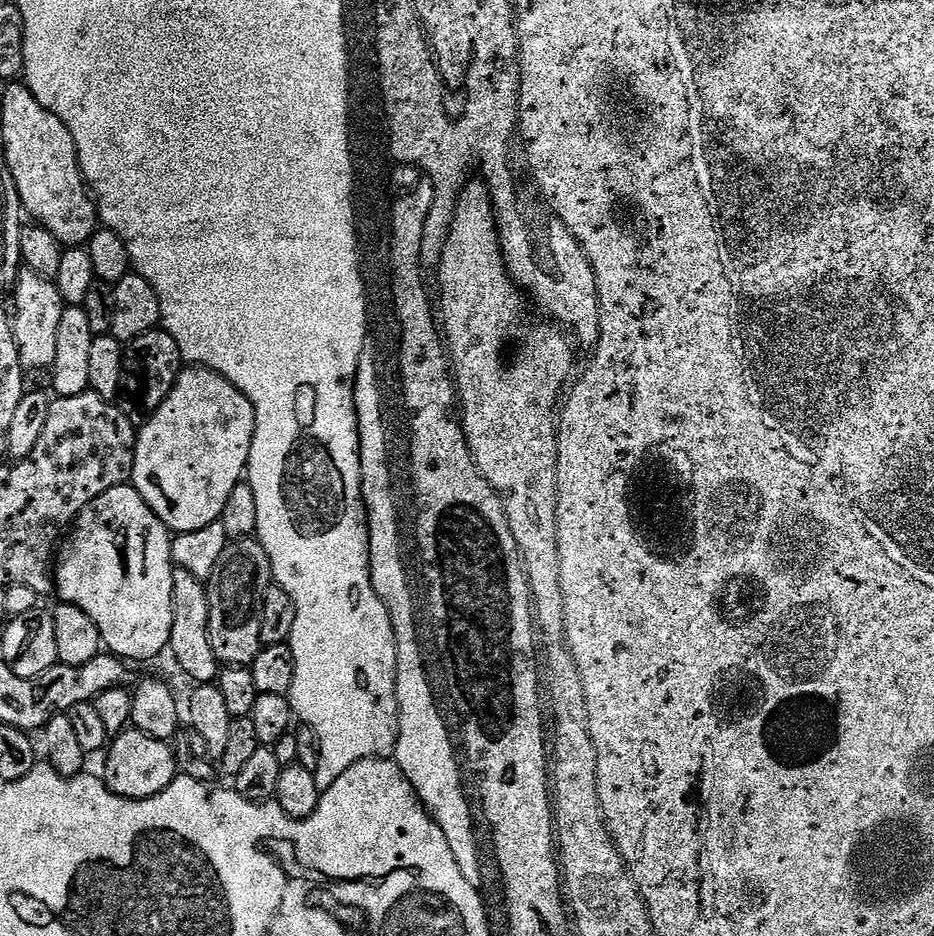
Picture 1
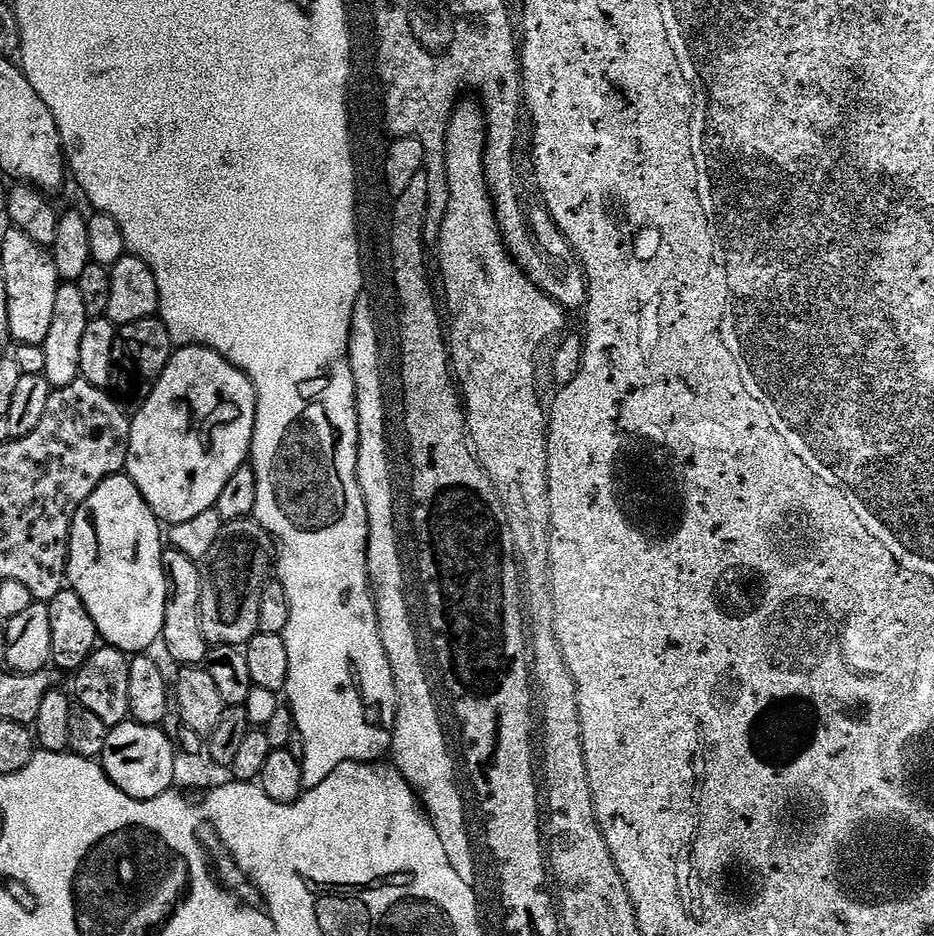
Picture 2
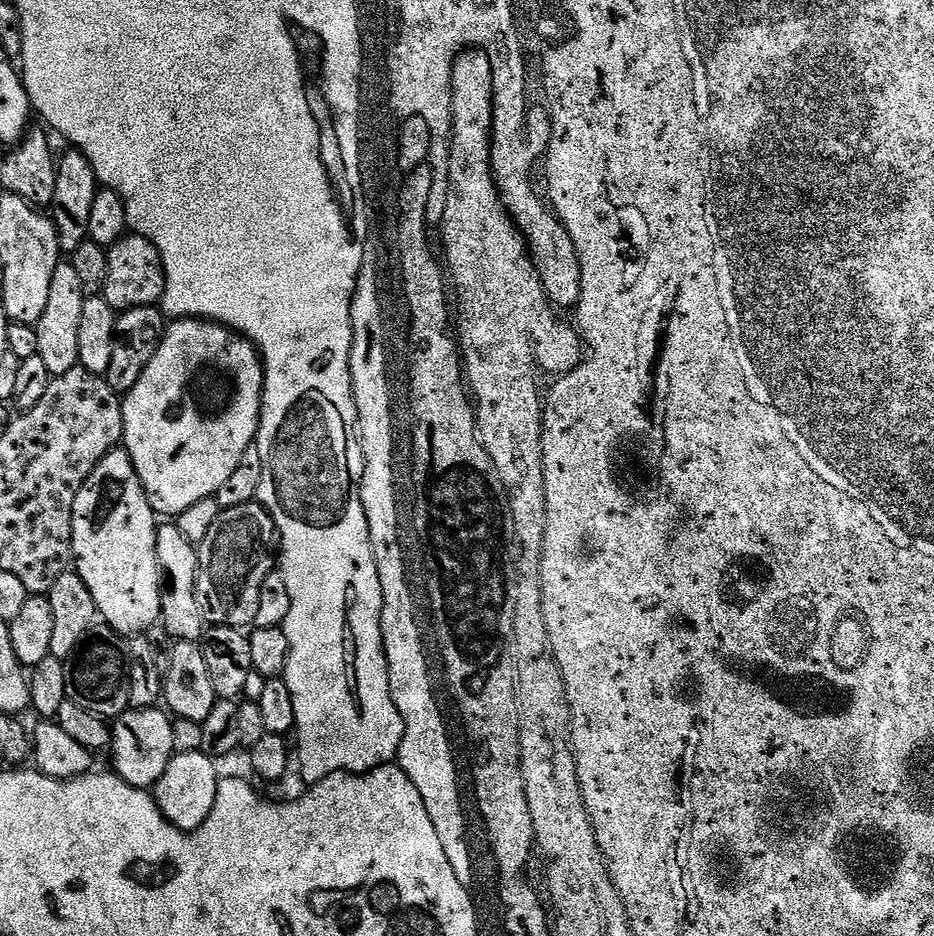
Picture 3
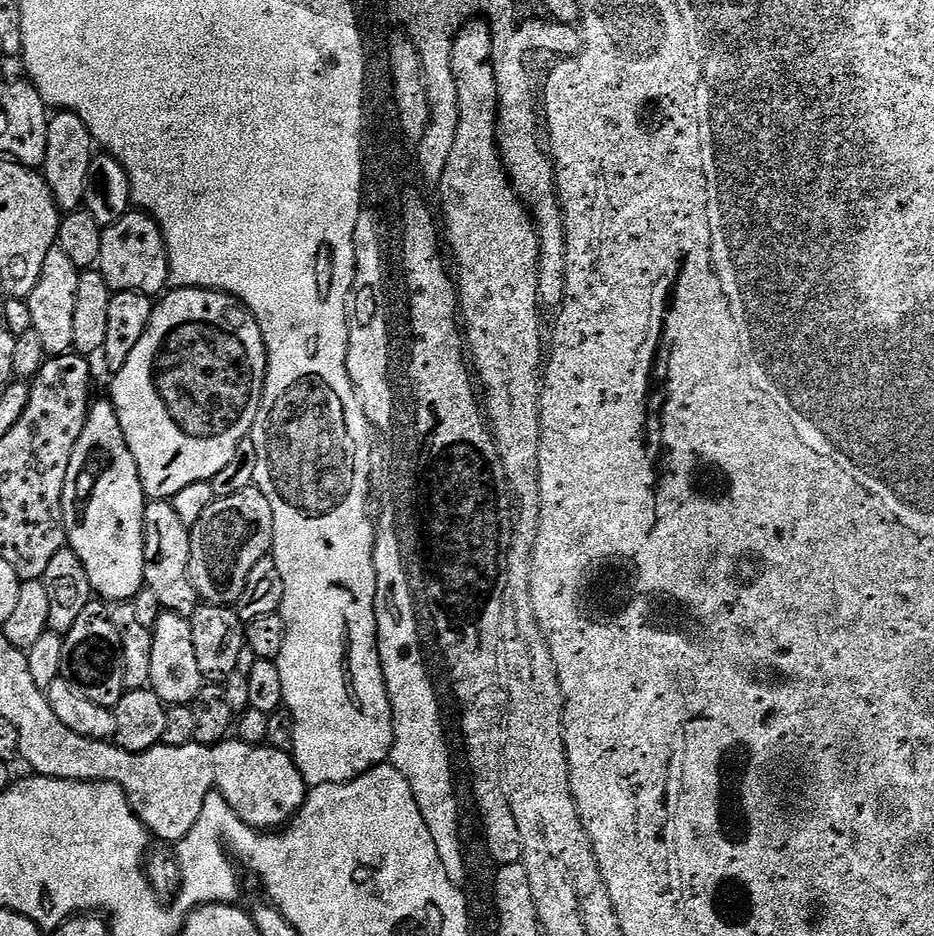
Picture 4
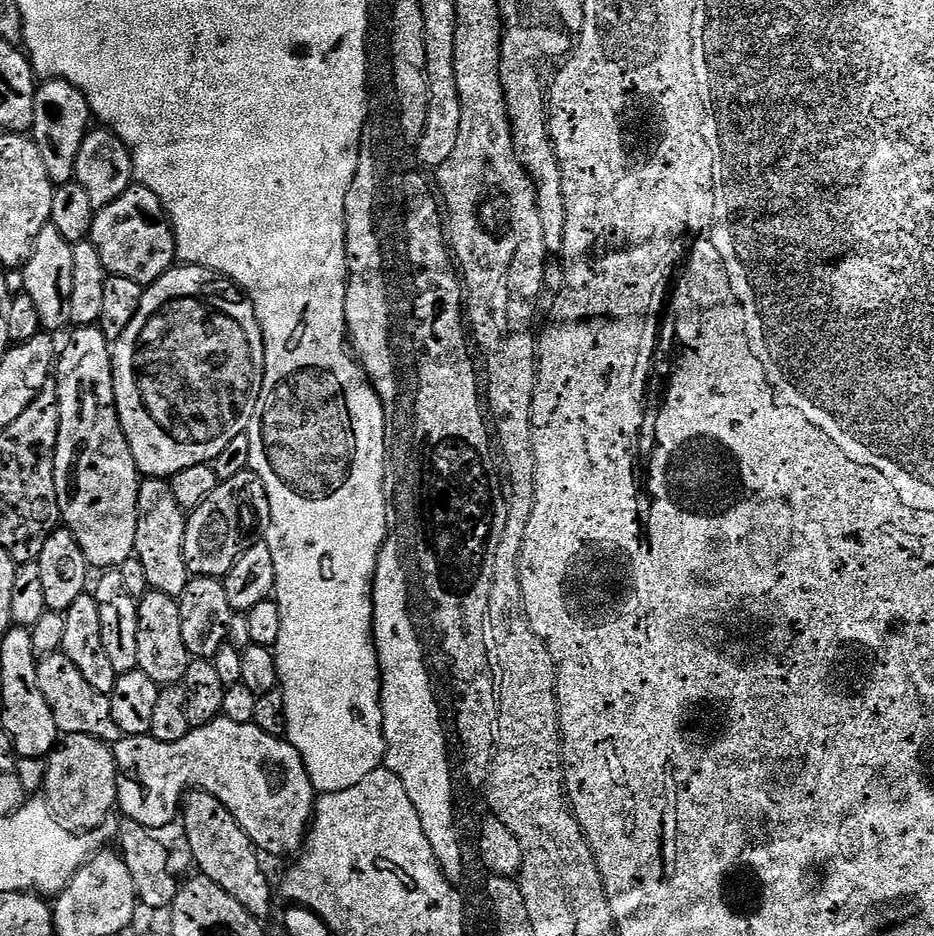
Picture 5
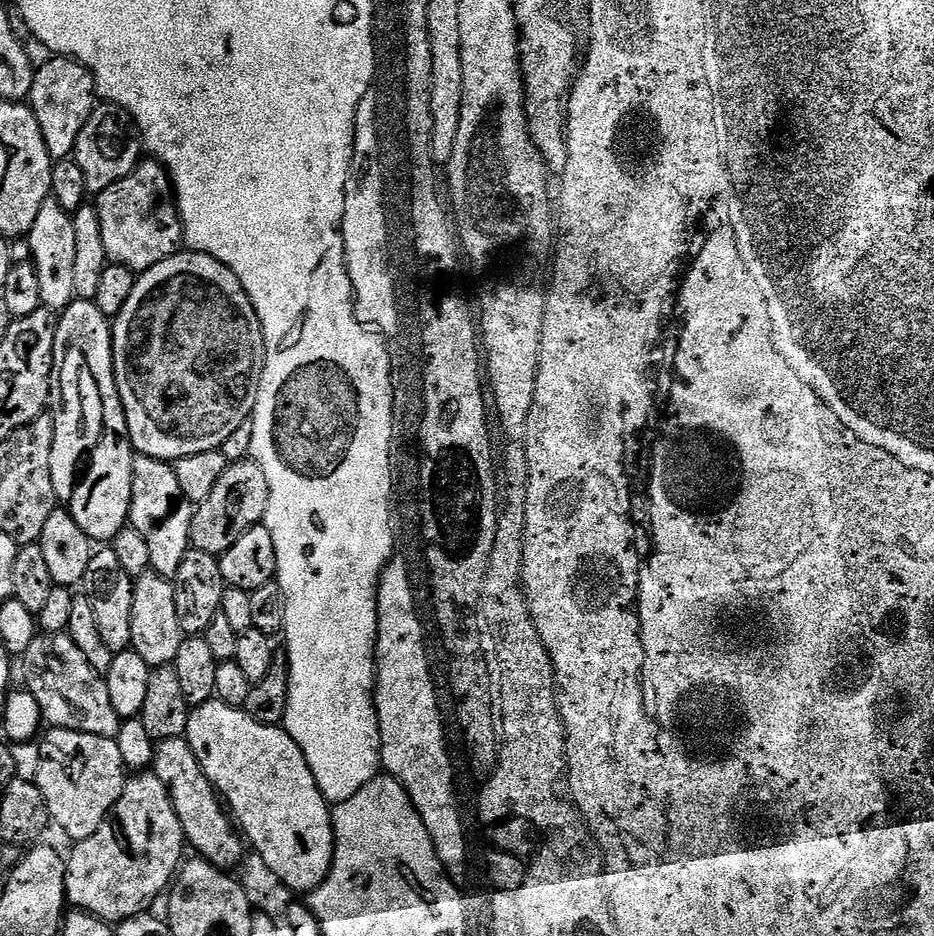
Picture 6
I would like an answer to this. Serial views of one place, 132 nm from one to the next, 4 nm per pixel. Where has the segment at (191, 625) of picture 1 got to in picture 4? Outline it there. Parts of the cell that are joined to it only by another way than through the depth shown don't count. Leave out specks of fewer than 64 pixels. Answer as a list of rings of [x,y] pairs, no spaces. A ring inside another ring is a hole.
[[[153,500],[144,506],[144,582],[147,591],[163,611],[191,617],[201,607],[200,595],[190,578],[192,534],[167,500]]]

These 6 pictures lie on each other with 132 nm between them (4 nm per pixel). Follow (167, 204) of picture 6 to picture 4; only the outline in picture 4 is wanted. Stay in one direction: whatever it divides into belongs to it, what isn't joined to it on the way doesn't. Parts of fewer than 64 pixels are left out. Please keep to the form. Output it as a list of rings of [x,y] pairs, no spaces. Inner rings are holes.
[[[130,210],[118,222],[114,222],[101,234],[101,256],[98,271],[112,292],[137,292],[143,296],[159,297],[169,287],[168,248],[164,244],[164,232],[146,212]]]

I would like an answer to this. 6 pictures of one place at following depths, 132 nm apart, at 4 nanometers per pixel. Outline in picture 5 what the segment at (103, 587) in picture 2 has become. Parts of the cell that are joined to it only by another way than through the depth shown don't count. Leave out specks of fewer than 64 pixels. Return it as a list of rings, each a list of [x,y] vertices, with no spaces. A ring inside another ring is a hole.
[[[99,326],[75,331],[72,345],[63,349],[58,364],[59,371],[64,371],[58,387],[60,433],[54,470],[60,515],[63,527],[74,534],[93,569],[116,570],[133,559],[136,550],[142,477],[118,418],[110,342]]]

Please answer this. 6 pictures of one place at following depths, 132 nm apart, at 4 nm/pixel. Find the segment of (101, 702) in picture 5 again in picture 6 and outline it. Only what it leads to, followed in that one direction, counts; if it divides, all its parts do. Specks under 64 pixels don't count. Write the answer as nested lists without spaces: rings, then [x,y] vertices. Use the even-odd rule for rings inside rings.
[[[67,631],[58,633],[37,634],[24,651],[25,678],[27,691],[34,699],[40,696],[40,708],[60,708],[60,704],[72,704],[76,712],[80,712],[80,720],[56,720],[53,728],[82,731],[86,734],[101,735],[102,738],[115,740],[122,731],[122,721],[110,702],[110,690],[107,679],[99,676],[86,662],[82,650],[74,646]],[[44,680],[44,684],[40,684]]]

